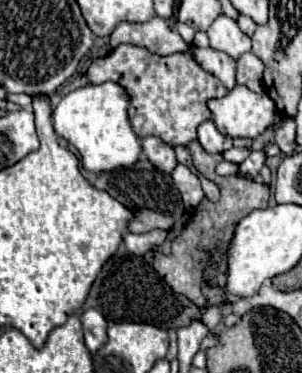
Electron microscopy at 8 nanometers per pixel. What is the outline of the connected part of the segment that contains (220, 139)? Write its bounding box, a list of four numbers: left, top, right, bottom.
[198,123,230,153]

